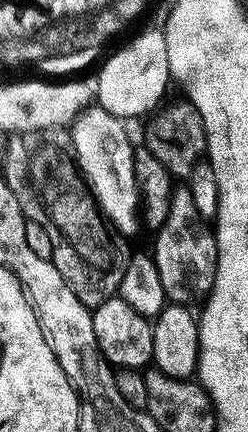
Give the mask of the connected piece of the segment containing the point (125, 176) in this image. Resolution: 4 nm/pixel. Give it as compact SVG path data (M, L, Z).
M90 106L86 108L71 124L73 130L73 152L75 163L80 175L89 186L89 191L93 193L98 209L103 213L106 221L114 229L118 228L125 236L133 236L139 228L139 191L137 189L137 179L133 169L133 149L134 141L129 141L129 136L125 133L122 117L112 116L106 108L100 106Z

